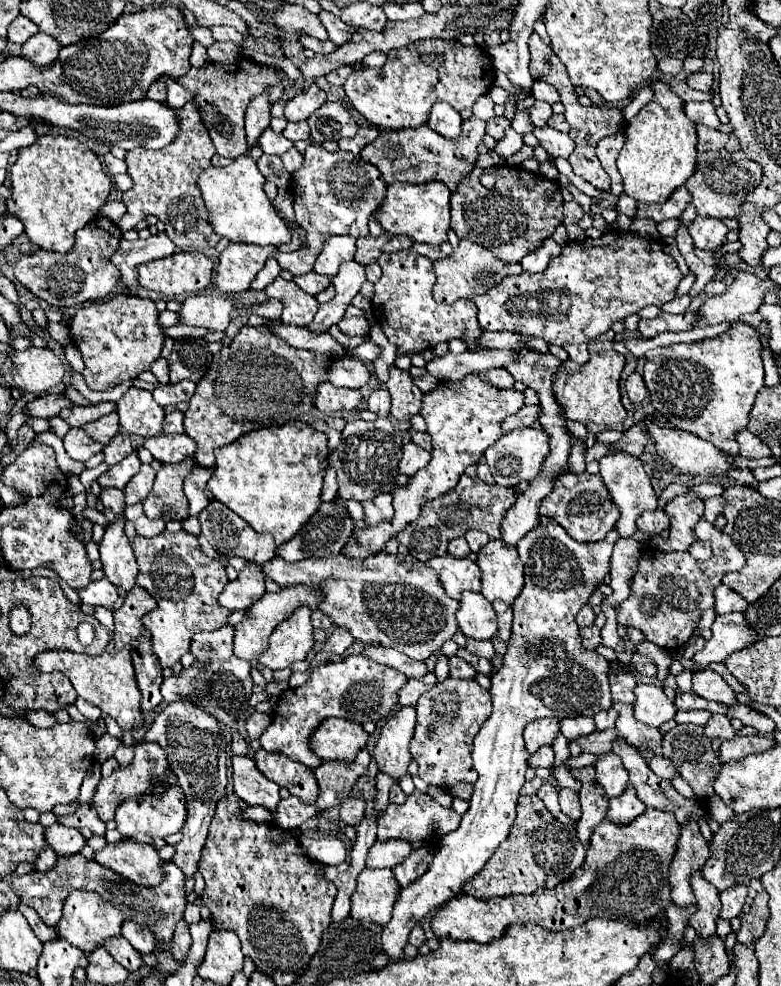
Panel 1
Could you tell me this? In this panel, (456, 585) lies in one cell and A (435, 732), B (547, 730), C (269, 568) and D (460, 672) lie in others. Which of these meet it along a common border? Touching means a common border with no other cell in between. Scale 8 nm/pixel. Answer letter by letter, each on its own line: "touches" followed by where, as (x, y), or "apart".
A: apart
B: apart
C: touches (440, 582)
D: apart

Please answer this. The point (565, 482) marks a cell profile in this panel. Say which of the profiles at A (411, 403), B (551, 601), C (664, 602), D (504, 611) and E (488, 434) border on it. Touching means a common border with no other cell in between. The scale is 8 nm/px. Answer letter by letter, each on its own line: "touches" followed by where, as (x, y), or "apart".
A: apart
B: touches (570, 535)
C: apart
D: apart
E: apart

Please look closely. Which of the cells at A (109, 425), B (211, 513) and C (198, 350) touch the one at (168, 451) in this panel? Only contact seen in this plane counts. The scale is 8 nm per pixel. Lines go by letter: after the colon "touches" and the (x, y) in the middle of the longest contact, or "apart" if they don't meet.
A: apart
B: apart
C: apart

